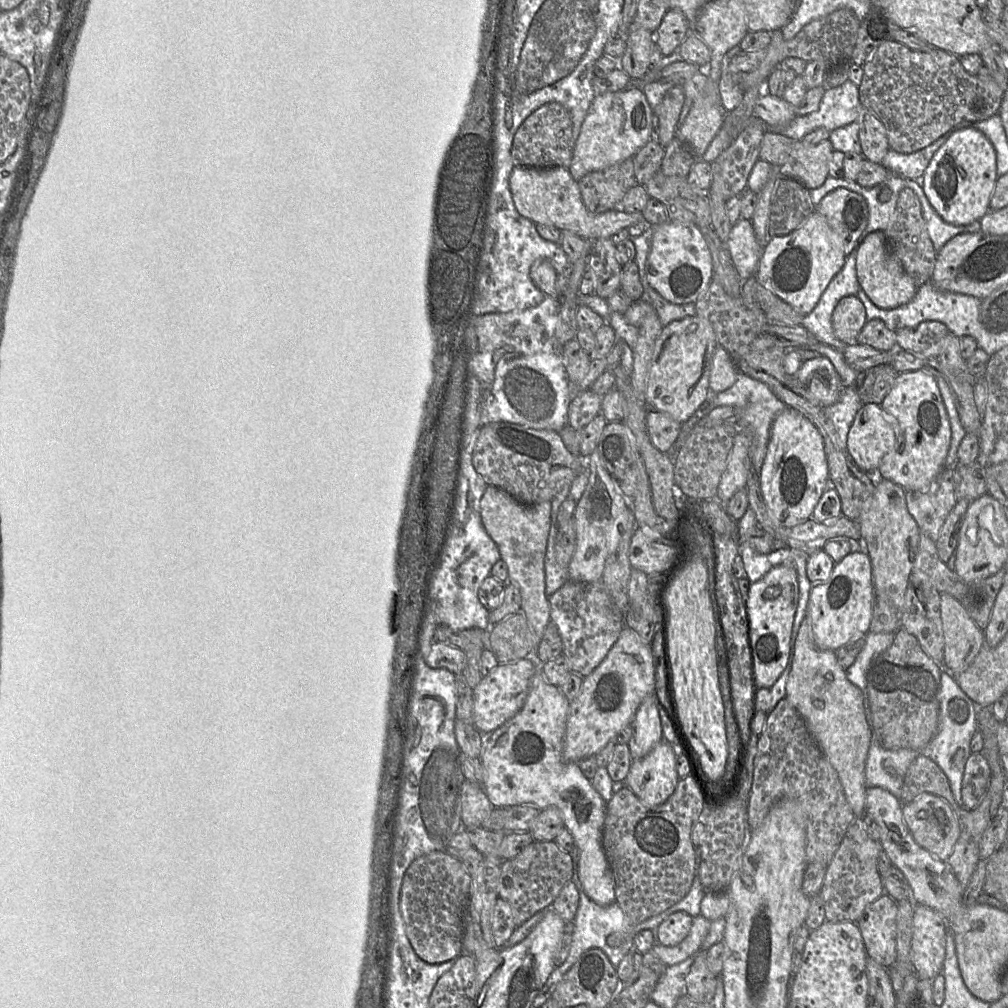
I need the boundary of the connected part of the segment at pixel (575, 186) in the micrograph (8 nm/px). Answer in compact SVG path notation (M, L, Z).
M515 166L510 175L510 190L515 207L523 217L535 224L570 231L589 241L611 238L618 231L645 220L640 212L628 213L619 208L603 213L589 212L582 200L578 181L564 167L540 169Z

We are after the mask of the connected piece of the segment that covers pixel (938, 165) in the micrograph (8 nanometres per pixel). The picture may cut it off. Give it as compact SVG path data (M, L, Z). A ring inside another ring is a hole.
M973 128L953 132L935 152L920 184L930 204L948 223L968 225L979 221L990 209L997 181L996 151L987 136Z

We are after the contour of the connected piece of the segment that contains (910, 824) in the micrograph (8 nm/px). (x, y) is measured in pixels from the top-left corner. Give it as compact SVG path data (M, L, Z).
M921 793L902 806L903 819L915 842L931 855L947 862L960 837L961 829L952 807L941 797L931 793Z

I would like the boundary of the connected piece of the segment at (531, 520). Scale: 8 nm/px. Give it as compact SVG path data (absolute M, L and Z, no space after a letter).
M495 486L486 488L480 502L480 514L483 526L488 535L498 546L501 559L505 562L509 572L509 582L515 585L521 595L521 611L527 618L534 636L534 653L543 637L544 631L551 621L549 596L546 593L545 556L548 537L551 528L551 502L541 502L534 505L525 505L516 500L506 491Z

